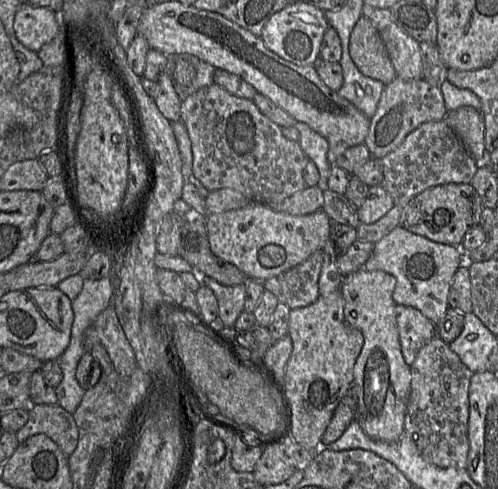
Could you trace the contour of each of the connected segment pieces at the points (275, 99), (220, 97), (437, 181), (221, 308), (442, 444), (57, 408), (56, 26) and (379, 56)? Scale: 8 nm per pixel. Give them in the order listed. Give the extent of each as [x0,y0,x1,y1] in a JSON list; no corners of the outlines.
[[137,1,371,171],[180,83,307,203],[380,120,478,206],[199,275,246,327],[404,335,474,469],[16,403,78,457],[13,4,63,52],[349,16,397,85]]

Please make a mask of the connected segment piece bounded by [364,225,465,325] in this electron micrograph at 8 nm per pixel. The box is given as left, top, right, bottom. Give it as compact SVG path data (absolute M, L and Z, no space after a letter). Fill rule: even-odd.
M398 225L374 244L364 267L368 271L383 270L393 275L396 278L394 302L418 309L438 325L449 309L448 295L453 277L464 264L465 253L461 247L434 242Z

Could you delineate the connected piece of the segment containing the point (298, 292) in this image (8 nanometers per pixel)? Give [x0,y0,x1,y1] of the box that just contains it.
[263,250,323,309]

